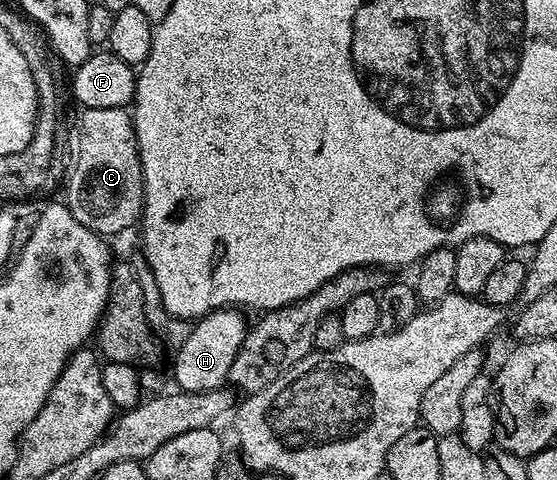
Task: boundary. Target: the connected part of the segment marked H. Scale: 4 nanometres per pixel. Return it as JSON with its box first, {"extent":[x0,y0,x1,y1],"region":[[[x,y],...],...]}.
{"extent":[174,308,249,393],"region":[[[239,308],[210,310],[194,323],[185,344],[174,351],[175,382],[180,391],[203,393],[215,390],[227,382],[229,368],[233,368],[233,356],[241,348],[249,329],[249,322],[243,319],[244,311]]]}

